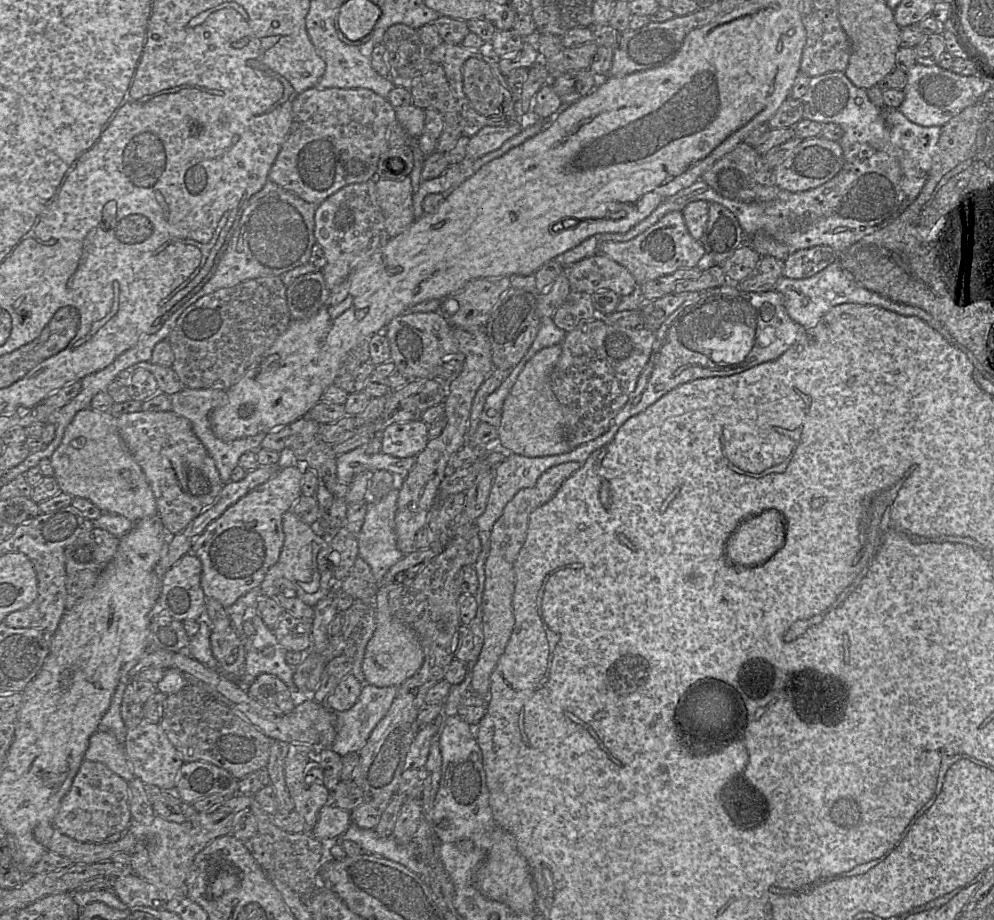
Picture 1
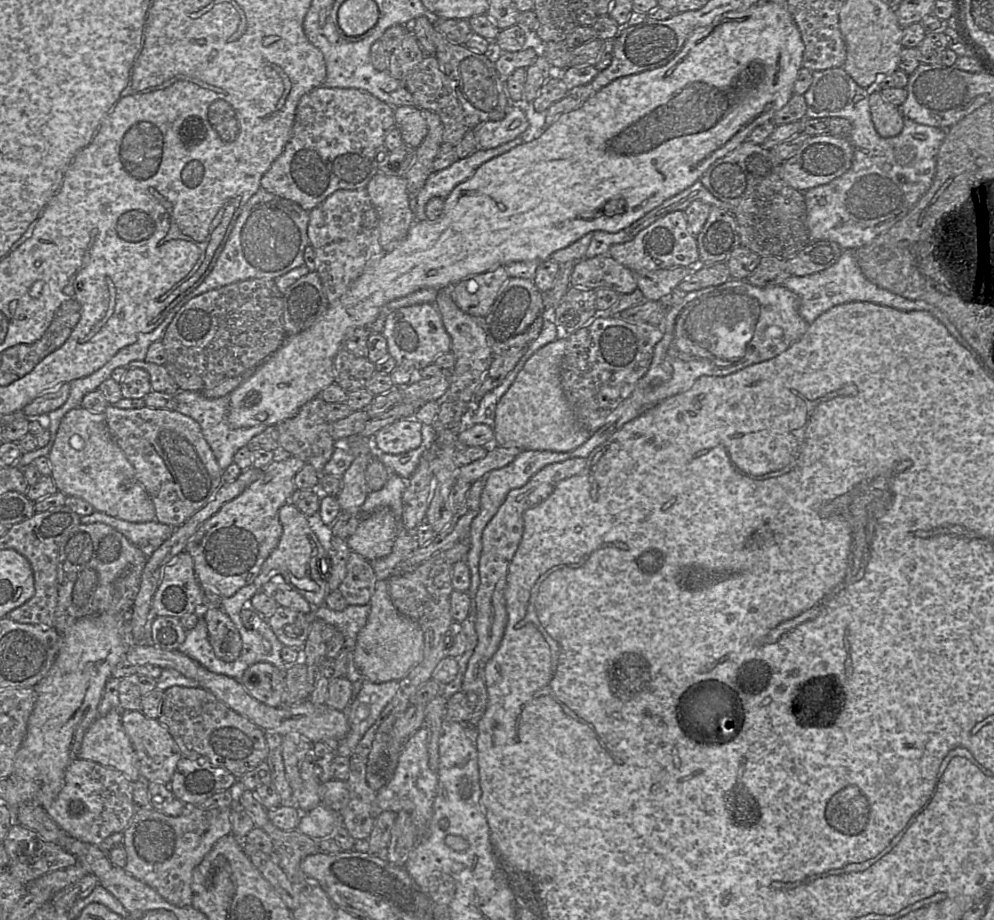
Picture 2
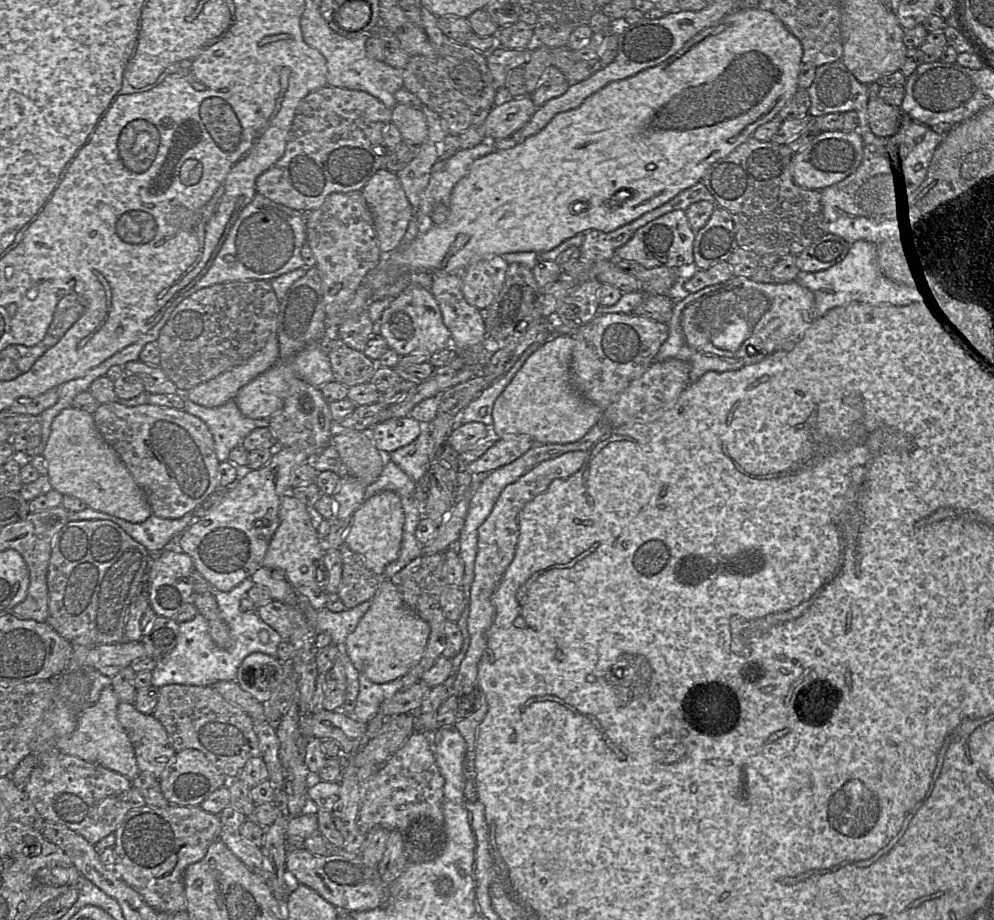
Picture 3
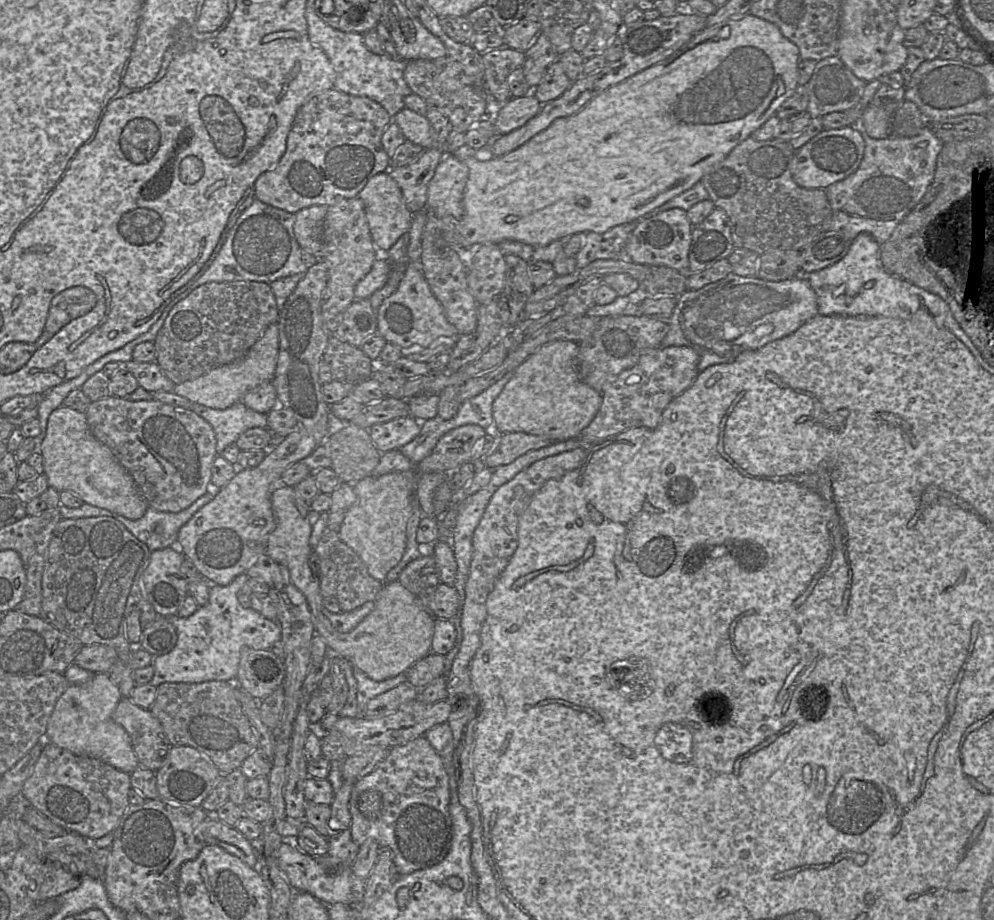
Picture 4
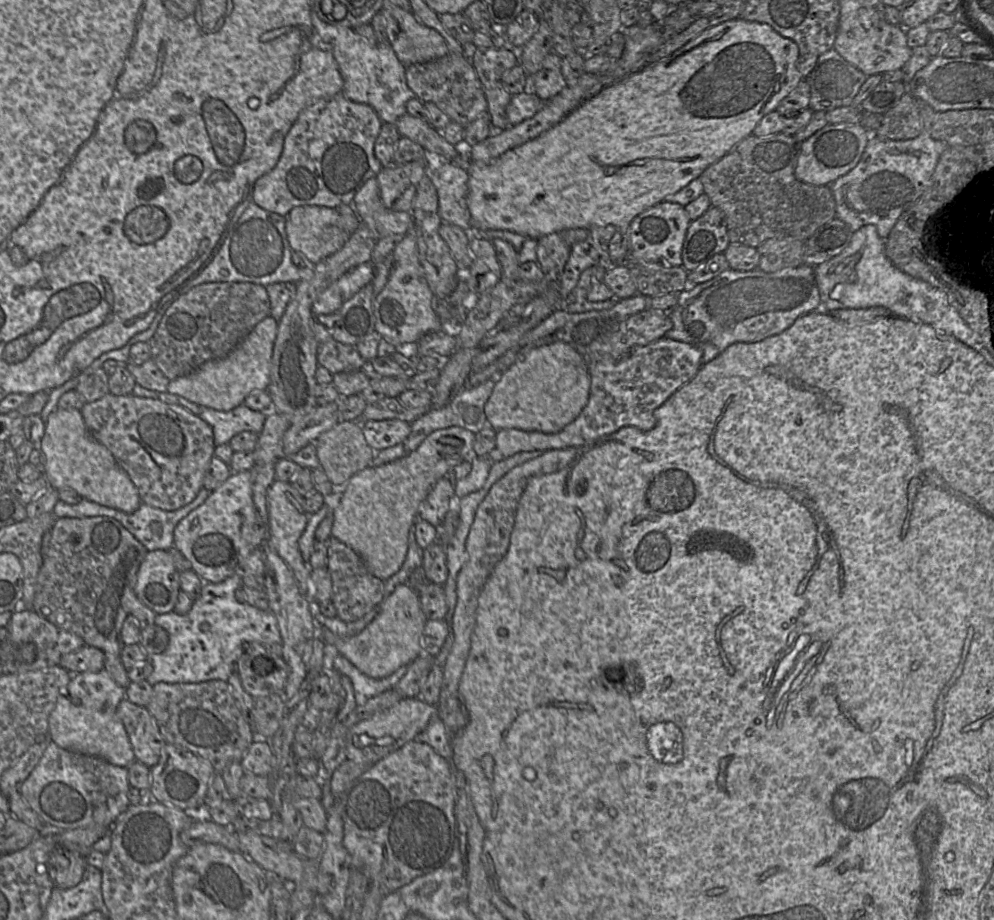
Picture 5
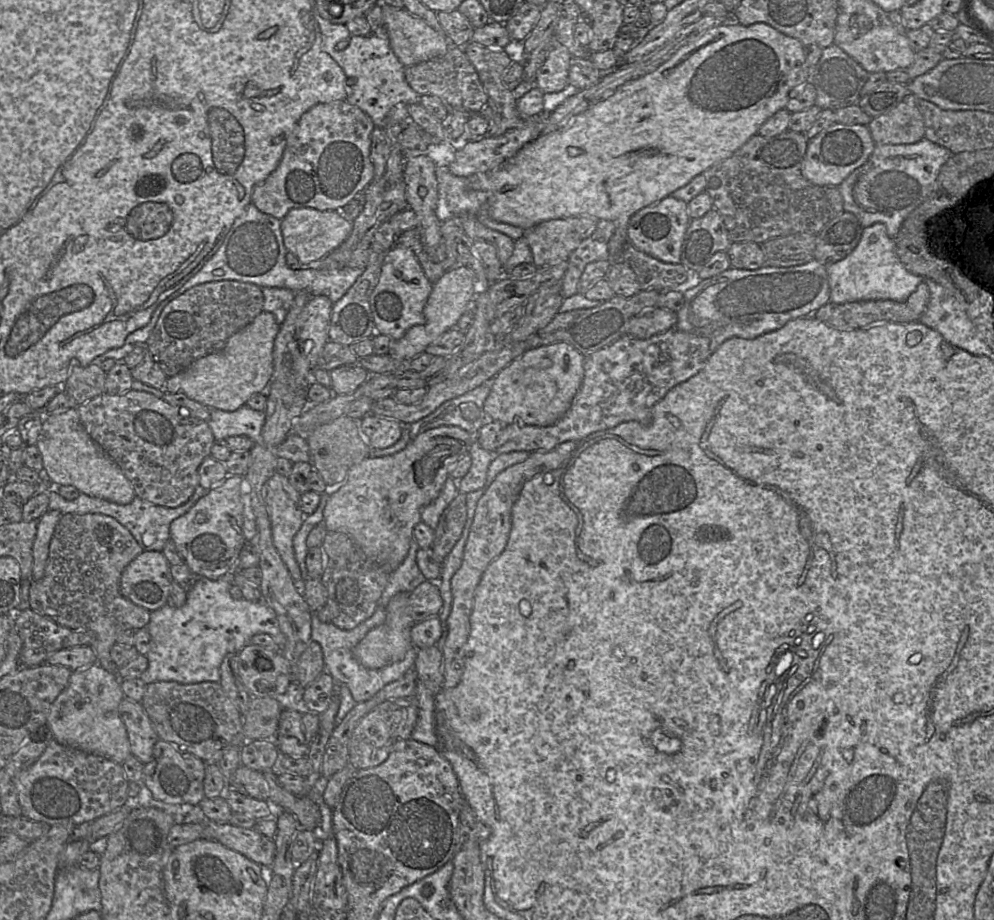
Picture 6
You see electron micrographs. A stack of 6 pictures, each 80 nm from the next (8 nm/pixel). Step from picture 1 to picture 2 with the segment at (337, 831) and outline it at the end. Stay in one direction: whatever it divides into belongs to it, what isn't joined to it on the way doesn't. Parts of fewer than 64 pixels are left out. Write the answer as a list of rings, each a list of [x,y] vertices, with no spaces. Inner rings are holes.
[[[319,804],[301,815],[296,830],[315,840],[321,840],[329,838],[337,824],[343,825],[340,813]]]

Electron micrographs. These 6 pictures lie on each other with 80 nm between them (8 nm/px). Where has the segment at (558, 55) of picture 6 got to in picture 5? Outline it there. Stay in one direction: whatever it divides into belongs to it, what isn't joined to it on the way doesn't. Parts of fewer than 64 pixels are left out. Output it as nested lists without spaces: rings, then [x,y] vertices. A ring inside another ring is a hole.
[[[551,52],[544,60],[543,67],[533,76],[536,94],[546,101],[567,86],[562,74],[562,57]]]

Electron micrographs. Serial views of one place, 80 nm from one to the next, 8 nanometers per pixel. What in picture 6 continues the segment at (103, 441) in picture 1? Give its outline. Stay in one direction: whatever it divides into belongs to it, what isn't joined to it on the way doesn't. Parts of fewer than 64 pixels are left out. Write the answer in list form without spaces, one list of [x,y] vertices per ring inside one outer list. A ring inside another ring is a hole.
[[[77,408],[46,414],[36,447],[42,456],[45,475],[55,487],[74,486],[80,493],[120,505],[129,504],[136,497],[133,485],[120,467],[85,430]]]

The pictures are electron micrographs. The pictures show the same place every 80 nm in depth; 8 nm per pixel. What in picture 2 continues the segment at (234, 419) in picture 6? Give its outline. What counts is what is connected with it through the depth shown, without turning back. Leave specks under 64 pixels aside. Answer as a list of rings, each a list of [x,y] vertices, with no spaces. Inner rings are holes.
[[[179,389],[174,396],[177,401],[177,411],[199,423],[202,433],[210,445],[221,470],[225,470],[233,463],[234,455],[240,448],[246,447],[254,436],[268,427],[265,424],[261,424],[249,428],[232,428],[228,423],[229,395],[210,399],[205,397],[201,391]]]

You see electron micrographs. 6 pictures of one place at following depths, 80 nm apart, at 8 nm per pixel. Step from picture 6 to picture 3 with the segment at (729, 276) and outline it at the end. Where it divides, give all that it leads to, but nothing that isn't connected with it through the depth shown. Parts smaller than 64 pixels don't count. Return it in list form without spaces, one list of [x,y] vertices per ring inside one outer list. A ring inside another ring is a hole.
[[[743,276],[707,286],[697,292],[682,293],[675,299],[673,313],[667,323],[669,334],[660,346],[653,362],[679,359],[690,367],[690,384],[709,371],[738,370],[762,361],[778,350],[791,350],[815,320],[813,293],[797,281],[787,283],[761,283]]]

